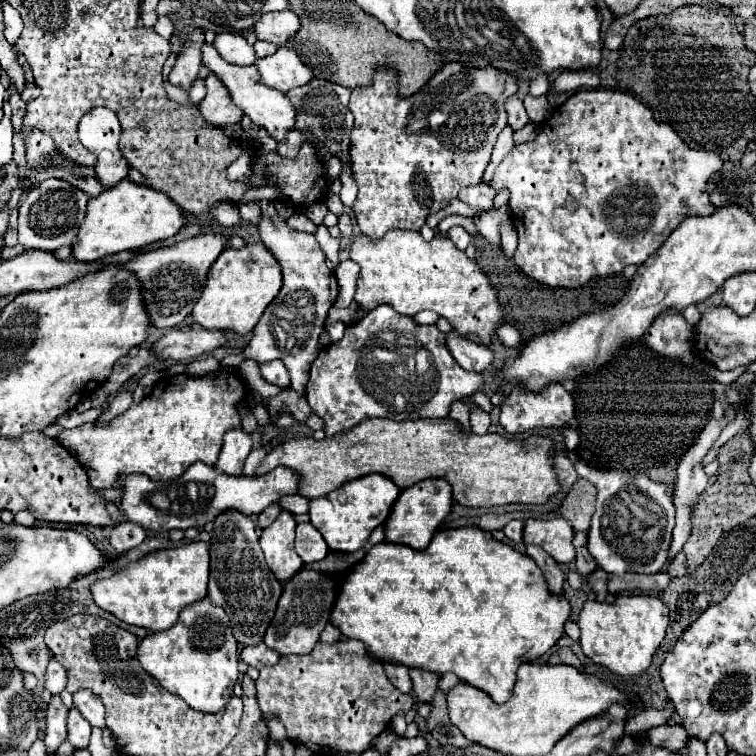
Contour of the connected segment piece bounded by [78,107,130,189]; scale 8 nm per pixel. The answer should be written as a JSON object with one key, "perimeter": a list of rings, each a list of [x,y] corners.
{"perimeter":[[[106,107],[90,109],[78,125],[80,143],[96,155],[98,163],[94,167],[98,181],[108,189],[118,185],[128,175],[128,163],[124,161],[118,139],[120,139],[120,123],[118,117]]]}

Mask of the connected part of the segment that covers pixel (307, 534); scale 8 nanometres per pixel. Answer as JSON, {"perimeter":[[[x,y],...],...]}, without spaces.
{"perimeter":[[[300,523],[296,527],[296,551],[304,563],[314,563],[326,557],[328,545],[312,523]]]}

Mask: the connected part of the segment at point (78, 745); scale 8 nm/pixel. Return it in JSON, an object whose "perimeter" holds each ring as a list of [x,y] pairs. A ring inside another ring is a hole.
{"perimeter":[[[76,707],[70,709],[68,717],[68,741],[74,745],[74,749],[86,749],[90,743],[90,725],[80,717],[80,711]]]}

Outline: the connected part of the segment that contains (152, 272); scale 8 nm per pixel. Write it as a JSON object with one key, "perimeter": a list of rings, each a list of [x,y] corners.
{"perimeter":[[[202,233],[198,237],[180,241],[172,247],[140,253],[134,261],[124,265],[126,269],[134,271],[142,281],[144,301],[146,301],[148,313],[152,315],[152,325],[174,327],[188,317],[188,313],[192,311],[192,305],[196,303],[196,297],[200,297],[200,289],[204,287],[204,277],[212,261],[216,261],[216,257],[226,247],[228,247],[228,239],[224,239],[220,233]]]}

